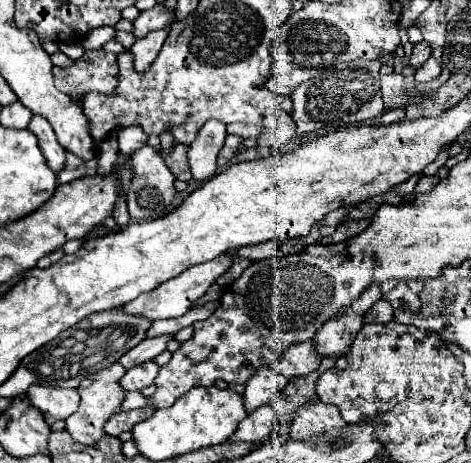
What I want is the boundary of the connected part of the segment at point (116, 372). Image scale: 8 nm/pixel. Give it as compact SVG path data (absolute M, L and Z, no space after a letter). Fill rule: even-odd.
M114 363L106 369L96 371L94 375L86 377L86 381L82 381L82 385L78 387L80 397L82 397L78 411L66 419L66 431L74 437L74 441L78 441L82 445L96 445L100 441L100 437L104 437L104 423L114 415L114 411L120 407L120 403L124 399L124 389L120 385L120 379L124 377L124 373L126 373L126 369L120 363Z

